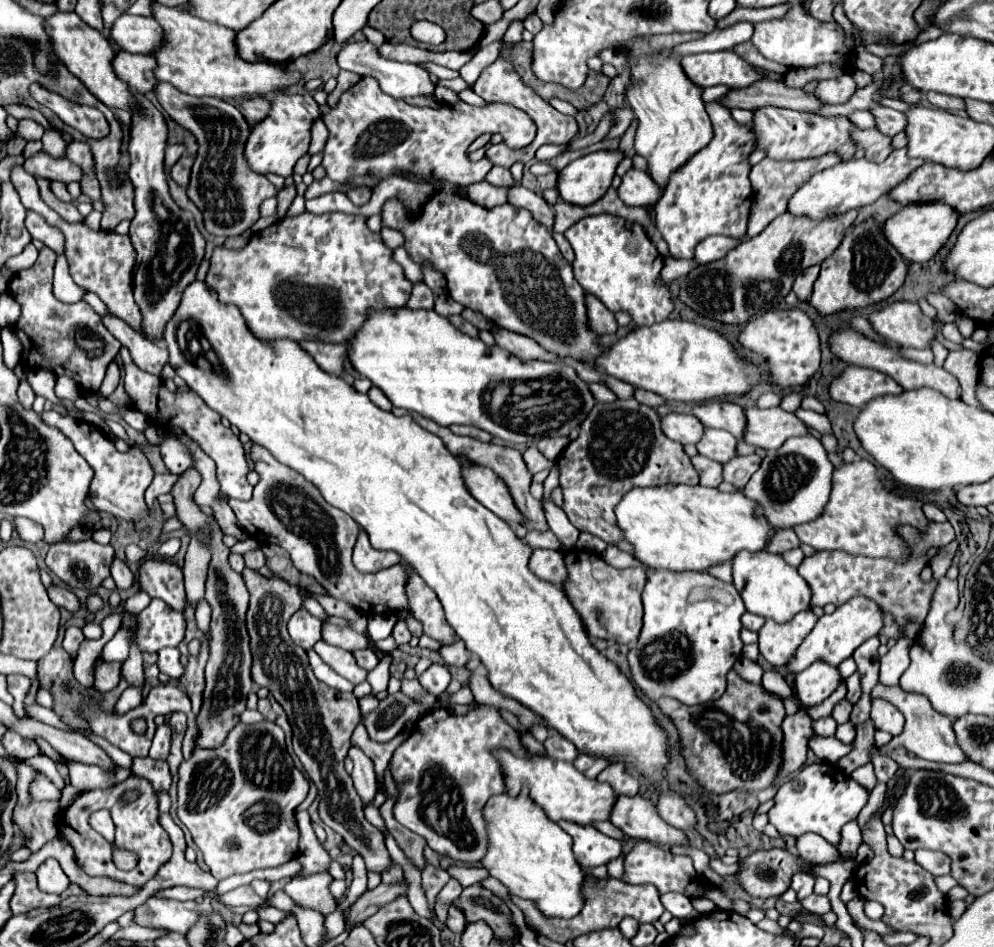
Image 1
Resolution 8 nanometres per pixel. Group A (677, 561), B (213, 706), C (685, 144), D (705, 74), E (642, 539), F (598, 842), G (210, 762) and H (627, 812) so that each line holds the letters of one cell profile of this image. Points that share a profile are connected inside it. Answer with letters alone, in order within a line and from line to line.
A E
B
C
D
F
G
H

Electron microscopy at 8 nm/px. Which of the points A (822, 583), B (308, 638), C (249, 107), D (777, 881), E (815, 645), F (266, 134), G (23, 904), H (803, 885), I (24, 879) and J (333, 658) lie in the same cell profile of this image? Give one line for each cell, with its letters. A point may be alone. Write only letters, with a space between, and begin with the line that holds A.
A
B
C
D
E
F
G I
H
J

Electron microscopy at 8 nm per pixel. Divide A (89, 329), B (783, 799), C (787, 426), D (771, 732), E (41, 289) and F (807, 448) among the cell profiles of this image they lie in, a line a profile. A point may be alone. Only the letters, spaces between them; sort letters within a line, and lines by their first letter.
A E
B
C
D
F

